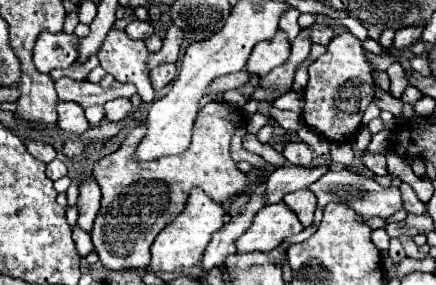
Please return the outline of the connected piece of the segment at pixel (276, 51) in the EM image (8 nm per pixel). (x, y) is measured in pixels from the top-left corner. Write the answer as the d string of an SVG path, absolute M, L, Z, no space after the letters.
M277 30L277 34L271 40L259 42L247 62L247 70L255 76L265 76L269 74L269 70L273 70L275 66L281 66L281 62L285 62L285 58L289 58L289 40L287 34L283 30Z

